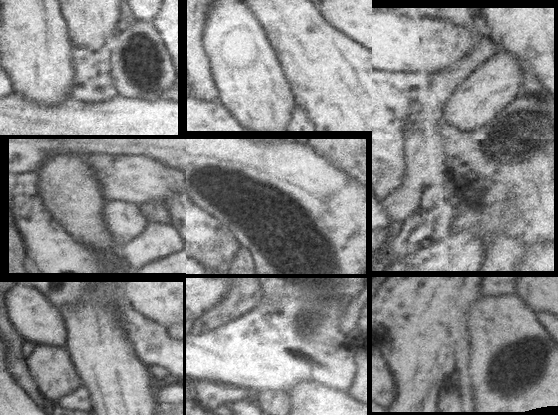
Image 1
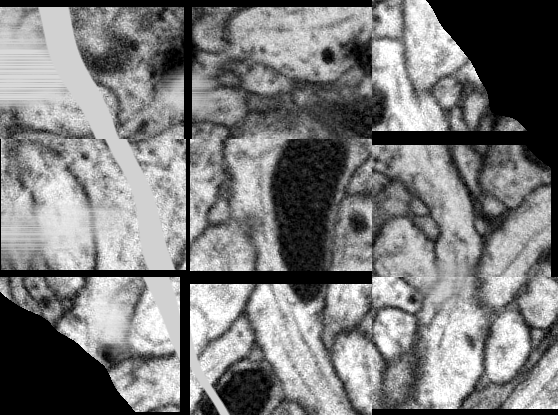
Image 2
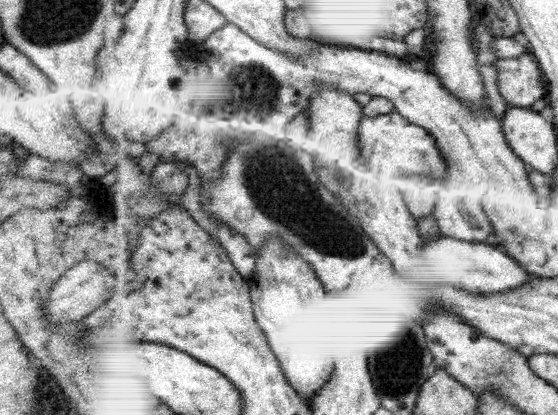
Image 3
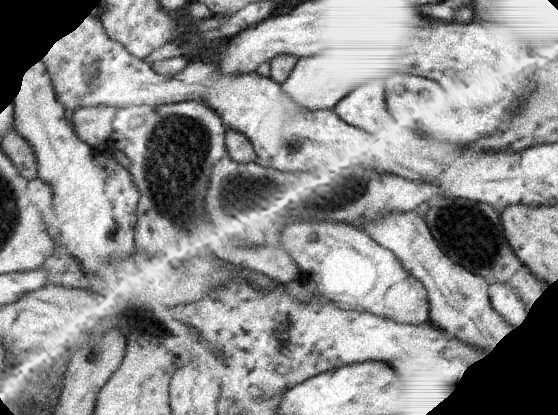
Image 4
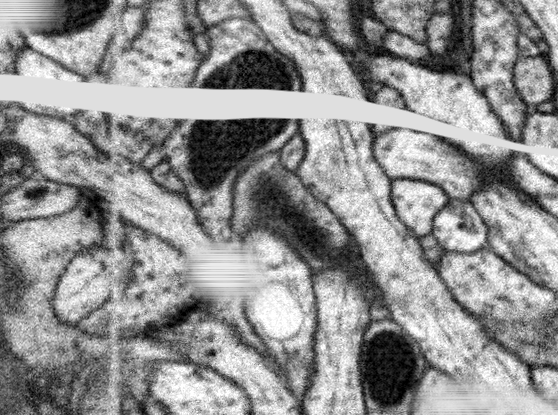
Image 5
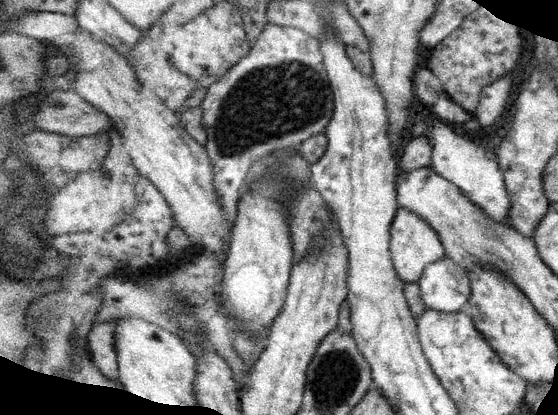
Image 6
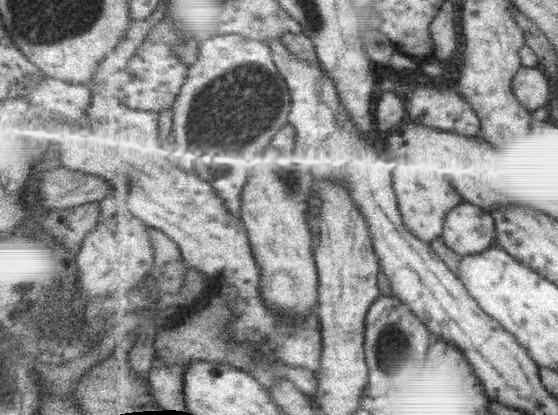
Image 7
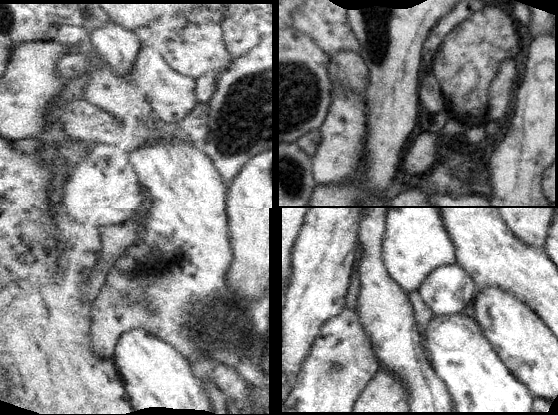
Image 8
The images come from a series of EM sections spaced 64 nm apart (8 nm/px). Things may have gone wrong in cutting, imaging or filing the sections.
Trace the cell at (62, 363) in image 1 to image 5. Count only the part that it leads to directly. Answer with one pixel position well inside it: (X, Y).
(534, 78)

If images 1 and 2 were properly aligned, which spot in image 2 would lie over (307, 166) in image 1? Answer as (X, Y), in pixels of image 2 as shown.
(237, 191)

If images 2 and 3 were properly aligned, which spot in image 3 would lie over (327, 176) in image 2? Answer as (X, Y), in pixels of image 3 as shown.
(290, 168)

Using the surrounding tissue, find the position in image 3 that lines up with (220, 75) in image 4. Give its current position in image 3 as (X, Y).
(329, 71)

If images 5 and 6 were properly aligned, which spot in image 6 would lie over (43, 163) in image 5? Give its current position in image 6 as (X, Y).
(76, 77)

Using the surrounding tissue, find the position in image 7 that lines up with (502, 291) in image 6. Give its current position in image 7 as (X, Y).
(522, 212)

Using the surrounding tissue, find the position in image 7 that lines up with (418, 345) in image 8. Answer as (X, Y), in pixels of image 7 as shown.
(461, 294)

